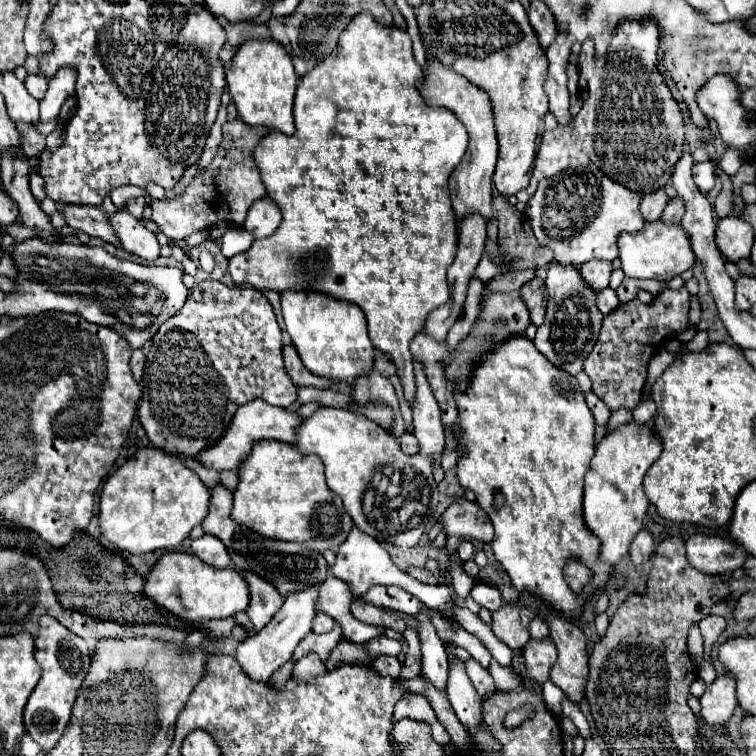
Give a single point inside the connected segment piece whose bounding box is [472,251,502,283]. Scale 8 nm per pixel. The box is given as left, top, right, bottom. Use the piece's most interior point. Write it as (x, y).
(487, 269)

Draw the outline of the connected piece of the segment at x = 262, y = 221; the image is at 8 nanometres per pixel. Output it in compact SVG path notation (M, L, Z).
M264 197L254 201L254 205L250 207L248 217L244 221L244 229L252 233L254 239L264 239L272 235L274 229L278 229L280 219L282 219L282 213L278 205L270 197Z

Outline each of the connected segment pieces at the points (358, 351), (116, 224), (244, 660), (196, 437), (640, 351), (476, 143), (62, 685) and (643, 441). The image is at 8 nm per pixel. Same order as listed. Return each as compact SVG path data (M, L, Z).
M292 291L280 293L282 315L292 343L314 375L336 379L340 383L352 383L362 373L370 373L374 365L374 347L368 339L366 319L356 303L340 301L318 291Z
M120 209L108 215L110 225L116 229L122 247L128 253L134 253L146 261L154 261L160 257L160 245L152 231L148 231L140 219L132 217L126 209Z
M314 585L314 587L308 587L304 591L298 591L298 593L292 593L286 597L282 609L274 615L274 619L264 627L260 629L258 633L246 637L240 645L238 645L238 661L242 665L242 669L252 677L252 679L258 679L258 681L268 681L272 677L272 673L276 669L280 669L286 661L290 661L296 645L300 643L300 639L304 639L304 635L310 631L310 625L312 625L312 619L316 615L314 611L314 603L316 603L316 597L318 597L318 589L320 585Z
M202 281L200 285L196 285L192 289L192 293L188 295L184 307L172 317L168 319L156 333L156 341L152 343L152 349L146 357L146 369L144 369L144 377L142 377L142 399L138 405L138 419L142 423L142 427L148 433L148 439L152 441L154 447L160 447L168 453L182 453L188 459L196 459L198 453L206 447L212 447L214 443L218 443L218 439L222 439L222 435L226 433L226 427L230 425L230 419L234 417L234 411L248 401L254 399L264 399L268 403L278 403L278 407L290 407L296 399L298 399L298 385L286 375L284 363L282 363L282 333L280 327L276 323L272 305L268 303L268 299L258 291L258 289L246 289L246 287L226 287L220 281Z
M666 287L656 299L648 305L630 301L628 305L620 305L614 313L604 317L604 325L594 345L592 353L584 361L584 373L592 377L592 391L610 407L634 409L640 403L642 387L646 383L646 369L652 355L662 345L664 337L684 331L688 325L688 309L690 309L690 293L686 287L670 289Z
M426 51L426 73L418 83L418 91L420 95L424 95L424 101L430 107L444 107L454 111L454 115L464 123L470 135L466 155L450 175L450 197L452 197L452 209L456 217L462 219L468 213L482 213L486 219L490 219L492 217L492 175L494 175L496 157L498 157L498 139L496 139L490 97L486 95L486 91L482 91L482 87L474 87L474 83L470 83L464 75L458 75L456 71L444 67L430 51Z
M44 615L40 619L36 637L36 661L42 667L42 677L24 707L24 727L26 733L40 745L42 753L48 753L58 743L70 721L76 693L90 669L90 649L86 647L86 641L82 637L68 631L54 617Z
M634 421L616 427L612 433L606 433L596 447L590 471L586 473L584 519L588 529L602 541L600 557L610 565L616 565L624 555L628 555L632 539L644 527L644 515L650 501L642 489L642 479L660 453L662 443L654 427L636 425Z

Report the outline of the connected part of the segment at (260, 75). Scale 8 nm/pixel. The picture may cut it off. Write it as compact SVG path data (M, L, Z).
M246 41L238 47L232 63L226 67L228 91L236 103L238 117L250 127L268 127L284 135L294 135L292 103L298 77L290 55L276 41Z

